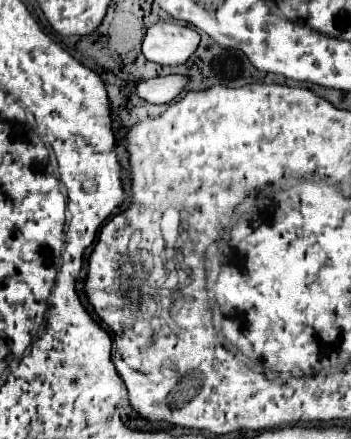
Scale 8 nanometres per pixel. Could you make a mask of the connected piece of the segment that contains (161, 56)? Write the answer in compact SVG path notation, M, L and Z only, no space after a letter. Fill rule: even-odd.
M153 24L143 40L143 56L161 66L185 64L199 46L199 34L189 26Z

